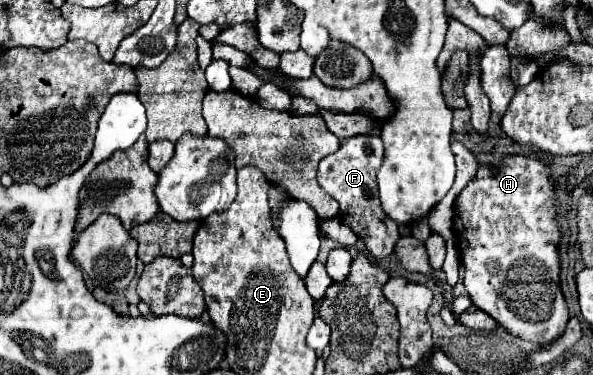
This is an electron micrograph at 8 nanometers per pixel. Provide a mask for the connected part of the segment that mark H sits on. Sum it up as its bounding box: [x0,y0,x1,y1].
[454,154,570,344]

